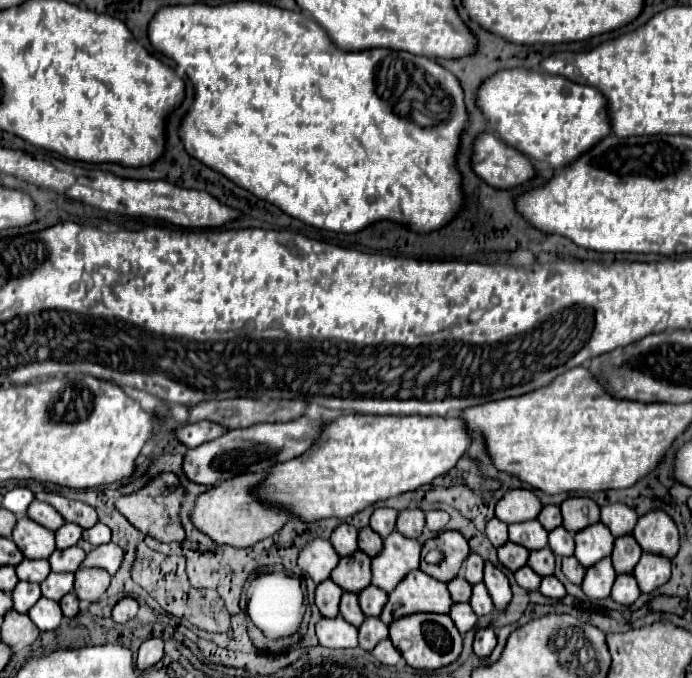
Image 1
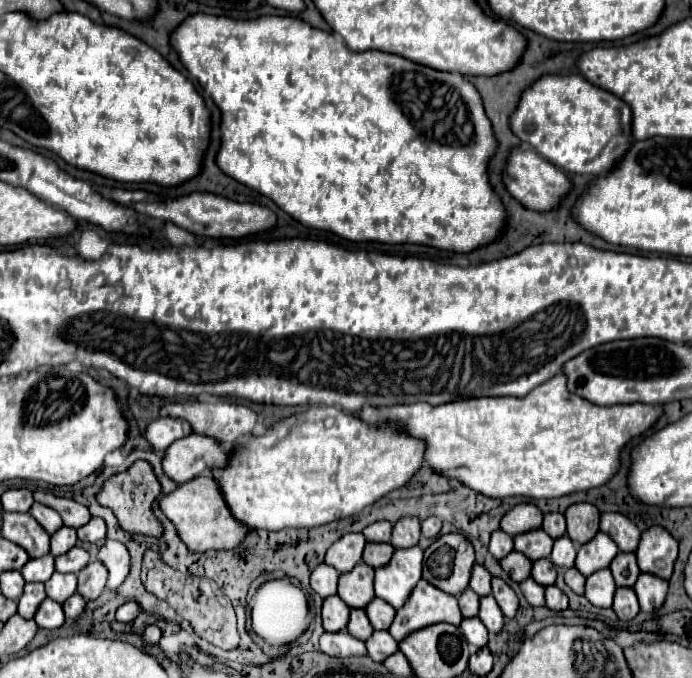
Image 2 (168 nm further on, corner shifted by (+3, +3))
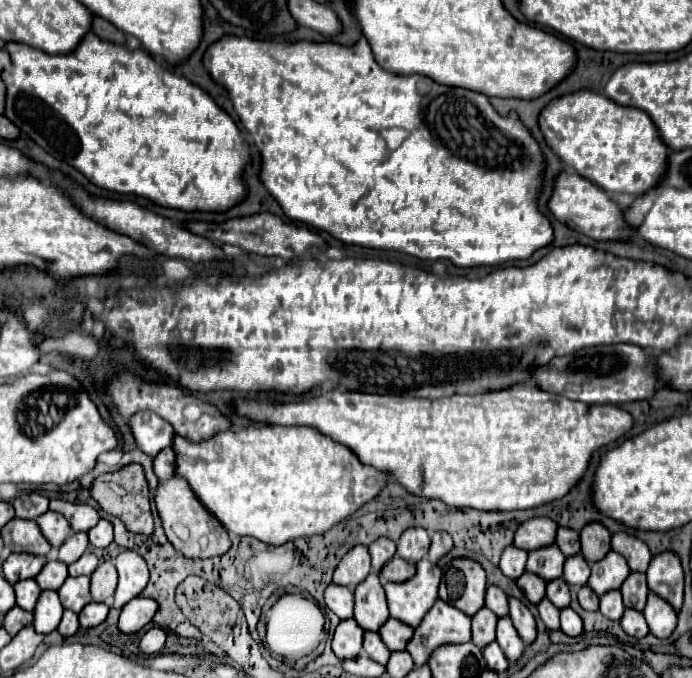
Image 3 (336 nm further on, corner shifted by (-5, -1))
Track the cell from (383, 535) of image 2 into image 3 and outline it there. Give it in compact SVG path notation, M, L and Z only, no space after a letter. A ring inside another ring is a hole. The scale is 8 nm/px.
M377 539L375 543L369 545L369 555L371 555L371 565L375 573L381 573L381 567L395 557L395 543L391 539Z

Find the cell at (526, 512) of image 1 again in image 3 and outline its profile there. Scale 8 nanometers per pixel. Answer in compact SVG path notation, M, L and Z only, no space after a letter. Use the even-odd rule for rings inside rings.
M535 517L525 521L515 533L515 547L523 551L535 551L547 545L553 545L557 537L557 523L547 517Z

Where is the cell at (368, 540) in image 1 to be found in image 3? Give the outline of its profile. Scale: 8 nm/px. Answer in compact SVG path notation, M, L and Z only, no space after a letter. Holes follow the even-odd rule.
M393 557L385 567L383 567L383 579L385 581L393 581L393 583L403 583L407 579L411 579L415 575L415 565L401 559L401 557Z

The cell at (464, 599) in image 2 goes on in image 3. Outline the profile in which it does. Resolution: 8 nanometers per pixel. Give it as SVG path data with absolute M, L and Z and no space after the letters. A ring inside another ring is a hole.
M483 607L481 611L477 611L477 615L473 615L473 639L471 641L479 649L485 649L487 643L495 641L495 627L497 627L497 615L493 615L493 611Z

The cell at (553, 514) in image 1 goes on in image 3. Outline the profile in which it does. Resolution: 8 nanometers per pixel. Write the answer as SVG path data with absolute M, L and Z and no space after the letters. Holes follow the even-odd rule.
M559 527L557 531L557 547L561 549L561 553L565 557L573 557L581 551L581 545L579 545L579 533L573 531L573 529L565 529L565 527Z

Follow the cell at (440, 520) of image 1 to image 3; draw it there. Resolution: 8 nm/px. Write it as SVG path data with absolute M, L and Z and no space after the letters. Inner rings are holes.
M437 531L433 537L431 537L431 549L429 549L429 561L431 563L439 563L441 557L445 557L451 549L453 549L453 539L449 537L449 533L443 533L443 531Z

